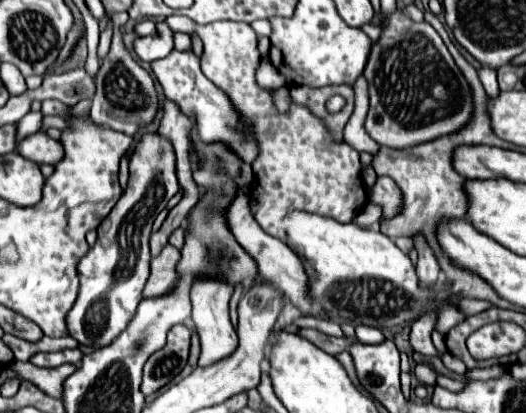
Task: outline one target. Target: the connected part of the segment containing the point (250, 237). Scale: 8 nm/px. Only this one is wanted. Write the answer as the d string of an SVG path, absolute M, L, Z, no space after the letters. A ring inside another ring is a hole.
M239 190L235 194L235 200L231 202L231 208L227 208L227 226L231 228L235 240L239 240L239 244L243 248L247 248L249 256L253 256L257 268L259 268L259 274L265 278L265 280L271 280L277 288L281 288L285 292L285 296L305 314L311 314L315 316L313 312L313 300L307 292L307 274L303 272L303 264L299 260L299 256L295 252L291 252L291 248L281 242L279 238L267 234L253 218L251 210L249 210L249 190Z

